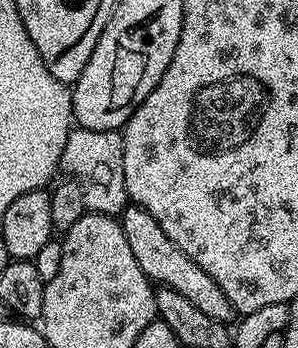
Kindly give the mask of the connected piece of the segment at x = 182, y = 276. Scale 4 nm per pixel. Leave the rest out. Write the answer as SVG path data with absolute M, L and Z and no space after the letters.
M130 204L121 211L119 221L123 236L127 236L127 245L135 255L135 264L143 268L150 283L179 292L179 296L191 300L191 304L195 304L199 312L211 316L211 320L226 324L234 321L235 311L223 288L219 288L219 284L215 284L215 280L211 280L211 276L207 276L207 272L203 272L203 268L199 268L199 264L195 264L195 260L191 260L191 256L187 256L187 252L183 252L183 248L179 248L175 240L171 240L171 236L167 236L167 232L163 232L163 228L159 228L159 220L155 220L151 212Z

